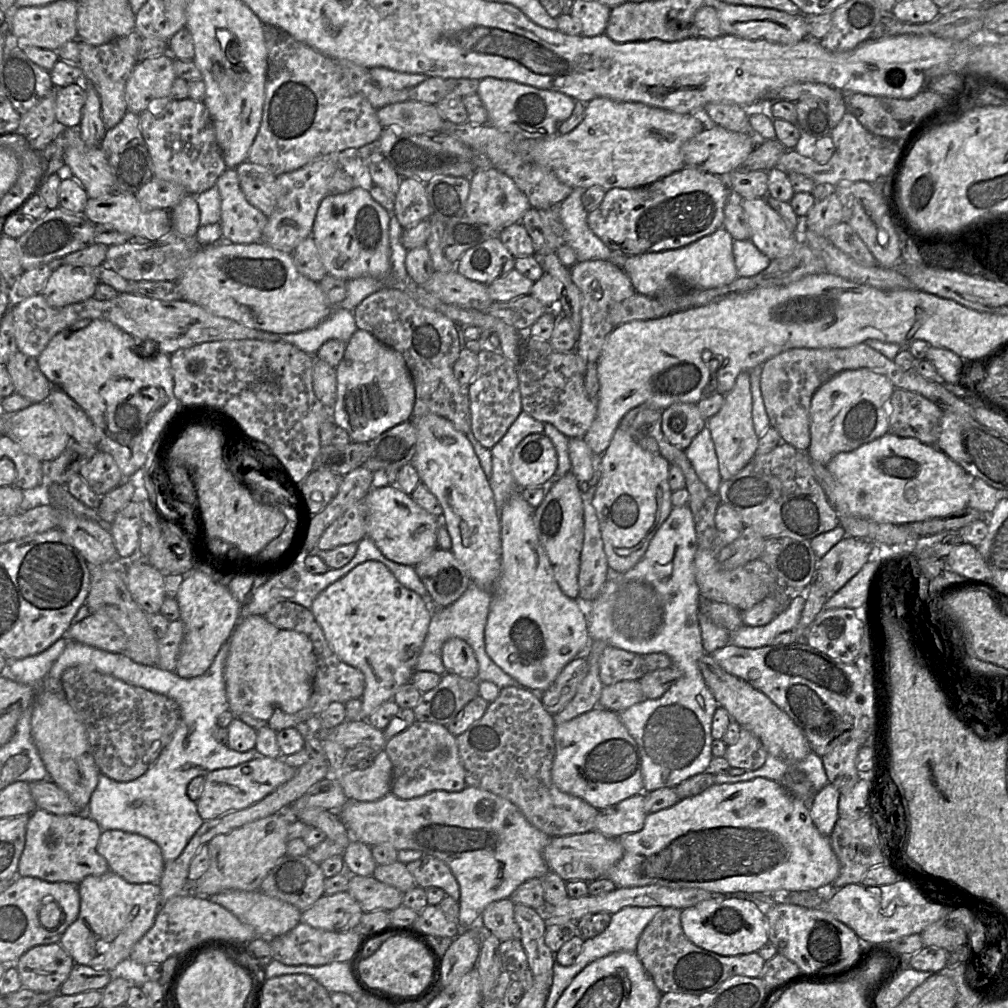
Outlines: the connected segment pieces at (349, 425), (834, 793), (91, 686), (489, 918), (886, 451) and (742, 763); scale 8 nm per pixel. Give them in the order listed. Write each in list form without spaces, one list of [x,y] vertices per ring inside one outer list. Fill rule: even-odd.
[[[356,330],[335,370],[337,390],[331,419],[348,433],[351,443],[368,443],[387,430],[411,420],[415,389],[405,360],[399,352],[384,345],[369,332]]]
[[[828,783],[818,791],[809,805],[811,819],[818,831],[830,836],[839,818],[838,800],[840,791],[831,783]]]
[[[85,665],[67,668],[60,682],[62,694],[86,730],[100,773],[115,781],[132,781],[146,773],[172,740],[181,720],[175,700]]]
[[[509,898],[489,904],[478,924],[483,931],[493,934],[501,942],[521,938],[520,928],[514,918],[514,904]]]
[[[887,433],[852,452],[834,456],[826,465],[835,478],[833,508],[840,516],[856,516],[877,523],[908,524],[945,517],[968,506],[972,478],[958,463],[936,446],[928,446],[915,438]]]
[[[740,726],[738,741],[727,746],[724,757],[730,767],[754,771],[765,763],[767,755],[768,752],[759,738],[748,729]]]

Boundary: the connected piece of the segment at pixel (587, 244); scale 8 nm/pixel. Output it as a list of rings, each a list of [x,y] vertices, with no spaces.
[[[574,188],[559,204],[559,216],[564,228],[562,241],[574,250],[577,262],[608,260],[611,250],[588,226],[588,212],[582,204],[584,191],[584,188]]]

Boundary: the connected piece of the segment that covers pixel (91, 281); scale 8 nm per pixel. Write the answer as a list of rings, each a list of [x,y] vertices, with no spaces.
[[[63,264],[51,272],[41,293],[54,307],[84,301],[94,295],[99,283],[94,268]]]

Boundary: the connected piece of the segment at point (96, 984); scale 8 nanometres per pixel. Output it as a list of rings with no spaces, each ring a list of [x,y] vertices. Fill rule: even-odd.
[[[74,963],[68,978],[60,986],[58,993],[74,995],[88,990],[103,990],[116,973],[96,970]]]

